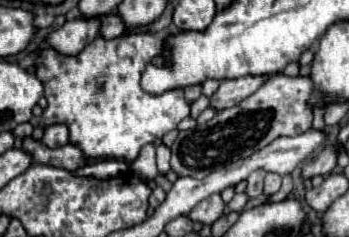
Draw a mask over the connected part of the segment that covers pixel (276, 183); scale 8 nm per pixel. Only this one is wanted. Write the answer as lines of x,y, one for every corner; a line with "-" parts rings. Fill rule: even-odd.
268,173
264,181
264,193
274,195
280,189
280,175
278,173

